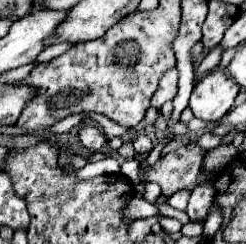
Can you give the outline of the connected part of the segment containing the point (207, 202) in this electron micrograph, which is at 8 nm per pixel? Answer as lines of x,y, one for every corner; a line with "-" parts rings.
211,185
195,187
191,191
189,205
185,209
185,213
189,215
189,221
205,221
213,205
213,197
215,197
215,189
211,189

